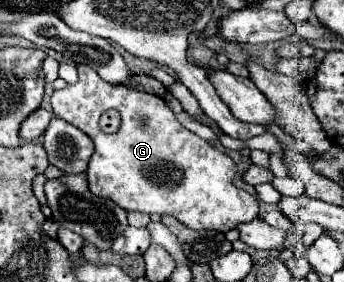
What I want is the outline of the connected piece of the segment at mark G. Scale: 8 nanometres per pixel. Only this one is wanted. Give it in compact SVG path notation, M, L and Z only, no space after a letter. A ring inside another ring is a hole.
M80 65L78 75L80 75L78 83L66 85L64 89L54 91L52 109L54 109L54 115L58 115L64 121L82 129L96 145L96 151L90 157L88 171L86 171L90 193L114 201L124 211L140 211L140 213L148 213L148 215L152 215L152 213L172 215L190 229L212 229L212 231L220 231L220 233L234 229L238 223L252 221L258 215L256 197L244 193L242 189L236 189L232 183L232 179L236 175L234 161L226 153L222 153L220 149L210 145L208 141L204 141L198 135L184 129L176 121L174 113L170 111L170 107L166 105L166 101L162 97L134 91L124 85L110 85L110 83L102 81L100 75L96 71L92 71L88 65ZM112 107L120 111L122 127L116 135L106 135L100 131L98 119L100 119L102 111L112 109Z

